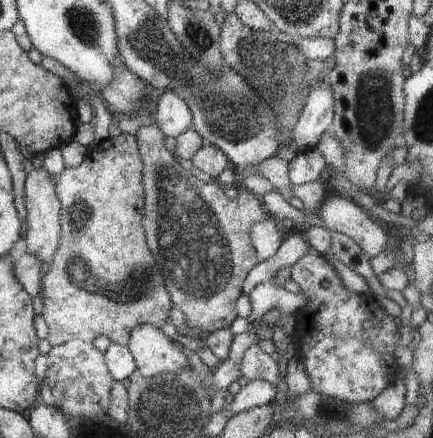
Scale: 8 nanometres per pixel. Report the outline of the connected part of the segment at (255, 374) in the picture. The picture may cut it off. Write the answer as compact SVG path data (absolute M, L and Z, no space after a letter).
M258 342L254 343L245 353L239 366L242 374L251 381L260 379L268 381L275 387L281 381L281 373L271 355L260 349Z

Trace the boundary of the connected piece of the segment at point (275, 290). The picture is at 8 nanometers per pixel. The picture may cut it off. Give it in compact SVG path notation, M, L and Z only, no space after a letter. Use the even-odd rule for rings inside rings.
M276 279L261 282L252 289L248 297L252 310L247 319L253 325L256 325L273 309L280 308L282 314L294 316L297 310L306 304L304 293L288 291L280 286Z

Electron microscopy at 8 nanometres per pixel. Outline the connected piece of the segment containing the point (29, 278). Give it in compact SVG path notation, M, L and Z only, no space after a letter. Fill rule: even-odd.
M18 241L10 252L13 263L13 275L24 287L24 290L31 296L40 296L42 272L40 272L40 262L35 256L27 253L25 242Z

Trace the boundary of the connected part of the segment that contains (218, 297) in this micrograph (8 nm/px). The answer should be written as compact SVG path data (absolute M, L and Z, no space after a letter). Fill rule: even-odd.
M117 58L114 69L113 81L100 89L102 98L107 102L110 110L117 118L131 116L152 116L146 121L135 137L143 162L143 189L145 194L145 207L143 227L148 240L148 248L154 254L156 262L162 266L164 284L170 292L172 304L186 318L188 328L198 328L207 336L218 329L228 329L236 320L237 310L235 302L243 294L243 282L257 264L257 254L251 245L250 228L254 223L265 219L268 214L263 207L262 199L250 192L246 187L236 185L238 197L231 200L226 197L223 186L216 181L204 183L196 179L192 173L180 165L180 160L164 147L165 134L158 128L153 120L154 104L141 105L146 82L131 72L131 70Z

